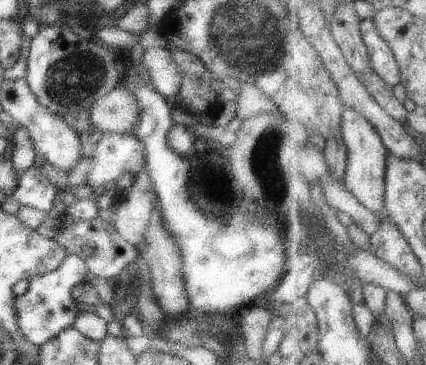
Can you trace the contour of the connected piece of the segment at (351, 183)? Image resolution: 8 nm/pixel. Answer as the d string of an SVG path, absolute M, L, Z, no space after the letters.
M346 108L343 136L349 148L349 167L344 180L347 187L376 213L387 208L388 150L377 128L358 109Z

